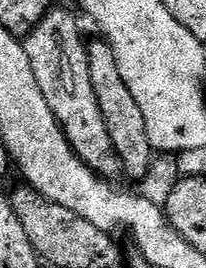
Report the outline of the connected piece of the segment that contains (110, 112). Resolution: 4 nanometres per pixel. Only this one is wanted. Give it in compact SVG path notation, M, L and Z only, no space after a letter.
M97 39L94 43L89 42L87 48L91 85L94 87L98 107L102 110L106 129L110 132L112 148L120 159L123 174L125 176L128 174L132 179L144 179L148 175L148 170L152 167L154 150L146 129L146 121L143 120L142 109L136 104L134 97L130 94L130 89L127 88L122 79L114 58L114 51L110 49L108 43Z

